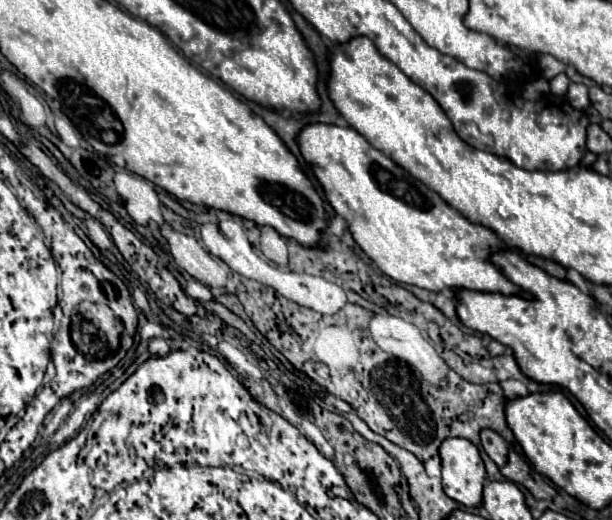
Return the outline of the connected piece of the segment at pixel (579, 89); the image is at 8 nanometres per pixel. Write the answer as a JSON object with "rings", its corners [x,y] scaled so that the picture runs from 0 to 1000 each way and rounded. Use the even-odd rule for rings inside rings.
{"rings":[[[935,162],[928,169],[928,181],[925,181],[928,196],[944,208],[944,212],[958,212],[964,204],[964,188],[961,188],[961,169],[954,162]]]}

